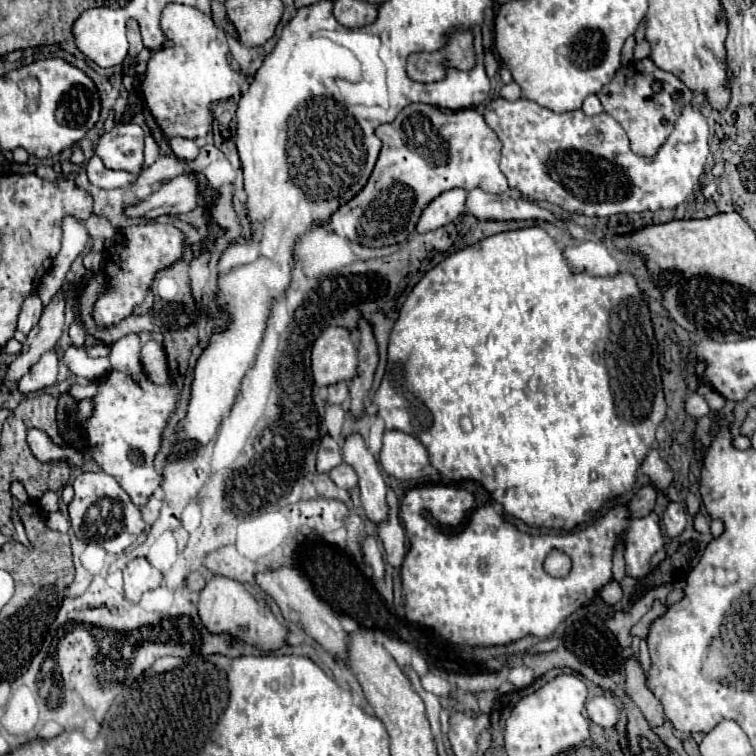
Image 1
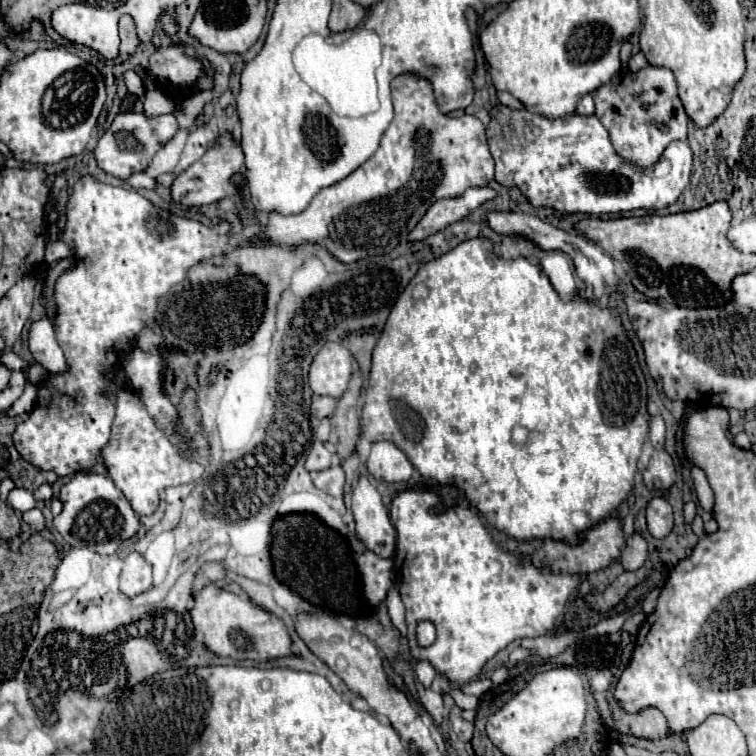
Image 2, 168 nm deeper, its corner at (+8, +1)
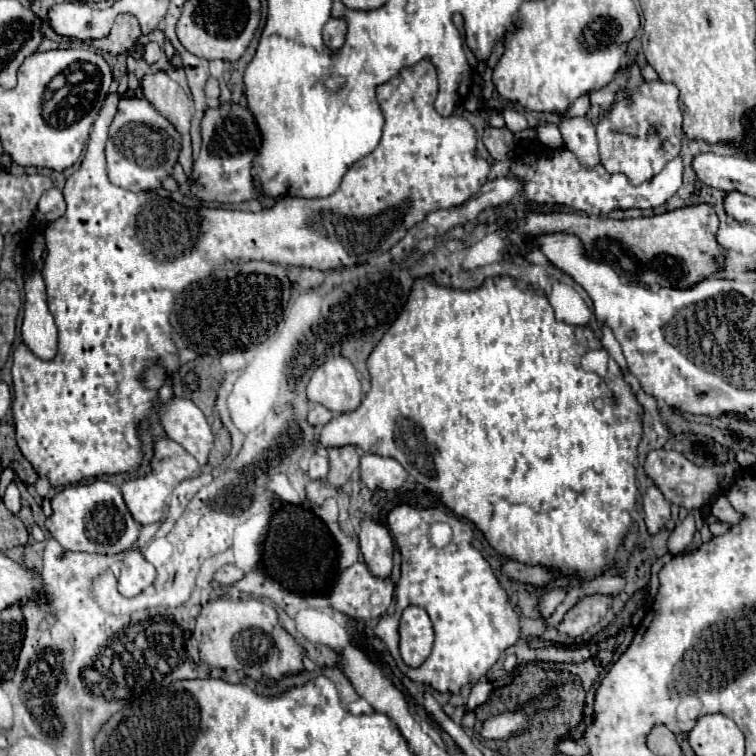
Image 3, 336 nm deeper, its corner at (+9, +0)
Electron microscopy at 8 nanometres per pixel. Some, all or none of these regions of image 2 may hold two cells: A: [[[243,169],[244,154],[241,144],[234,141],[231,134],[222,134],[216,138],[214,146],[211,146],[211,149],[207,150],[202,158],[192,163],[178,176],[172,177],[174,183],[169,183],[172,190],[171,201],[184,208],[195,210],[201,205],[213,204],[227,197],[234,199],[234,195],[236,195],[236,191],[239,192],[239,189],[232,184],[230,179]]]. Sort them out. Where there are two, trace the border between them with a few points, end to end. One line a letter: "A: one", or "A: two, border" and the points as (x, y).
A: one

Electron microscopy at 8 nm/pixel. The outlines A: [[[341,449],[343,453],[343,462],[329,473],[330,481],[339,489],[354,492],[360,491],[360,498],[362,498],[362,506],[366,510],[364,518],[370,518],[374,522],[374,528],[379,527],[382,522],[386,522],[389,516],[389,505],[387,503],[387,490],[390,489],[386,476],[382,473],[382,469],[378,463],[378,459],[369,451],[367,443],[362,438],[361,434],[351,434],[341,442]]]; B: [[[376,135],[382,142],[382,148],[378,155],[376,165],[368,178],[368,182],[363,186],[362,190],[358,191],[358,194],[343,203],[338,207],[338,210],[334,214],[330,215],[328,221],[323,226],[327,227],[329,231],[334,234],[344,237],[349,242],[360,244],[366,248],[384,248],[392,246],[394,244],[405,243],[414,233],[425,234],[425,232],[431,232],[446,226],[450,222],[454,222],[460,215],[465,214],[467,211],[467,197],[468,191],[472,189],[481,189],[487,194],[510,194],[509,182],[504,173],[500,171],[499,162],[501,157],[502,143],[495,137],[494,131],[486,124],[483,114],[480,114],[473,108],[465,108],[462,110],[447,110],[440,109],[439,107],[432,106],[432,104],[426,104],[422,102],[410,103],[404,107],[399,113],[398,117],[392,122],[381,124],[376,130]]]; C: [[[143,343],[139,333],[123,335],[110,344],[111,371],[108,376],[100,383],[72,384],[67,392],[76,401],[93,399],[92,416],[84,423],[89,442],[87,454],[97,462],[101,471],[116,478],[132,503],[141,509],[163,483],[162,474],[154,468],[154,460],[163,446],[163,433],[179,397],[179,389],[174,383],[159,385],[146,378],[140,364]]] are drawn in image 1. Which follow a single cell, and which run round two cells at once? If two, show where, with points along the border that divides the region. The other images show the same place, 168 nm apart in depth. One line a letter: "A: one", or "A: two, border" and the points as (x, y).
A: two, border (343, 461), (357, 475), (357, 489)
B: two, border (467, 191), (464, 188), (453, 187), (440, 193), (423, 210), (415, 226), (416, 231)
C: one

